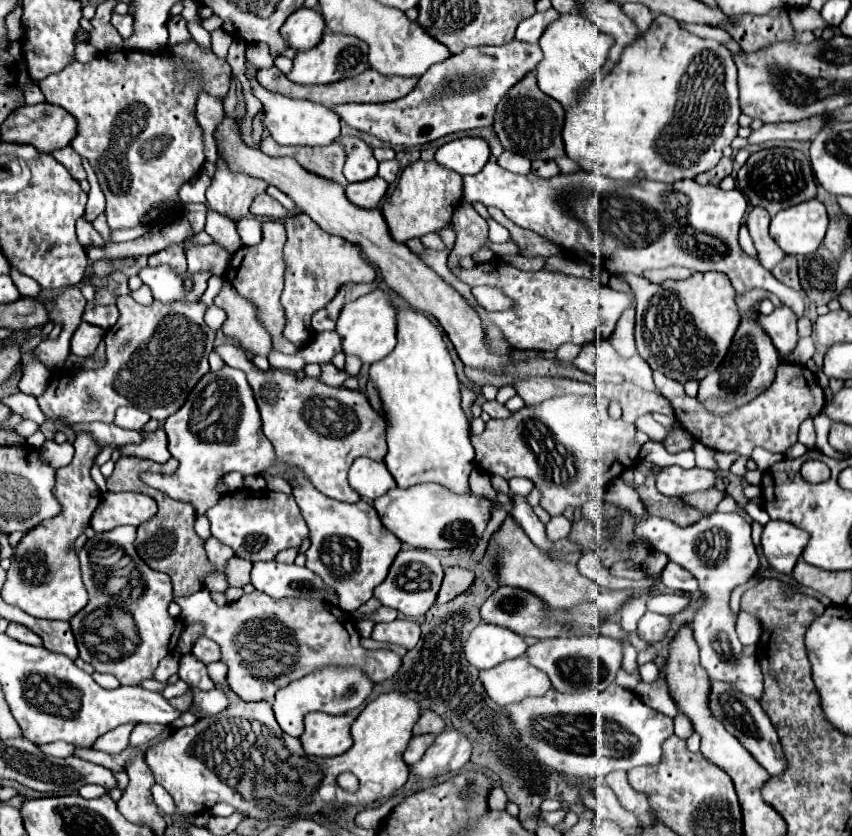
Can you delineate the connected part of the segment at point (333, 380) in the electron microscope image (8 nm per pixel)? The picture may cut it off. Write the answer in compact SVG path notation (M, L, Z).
M320 363L320 369L322 369L322 373L320 373L318 379L320 379L322 383L326 383L326 385L340 387L340 385L348 379L348 375L346 375L344 371L336 369L332 363Z

